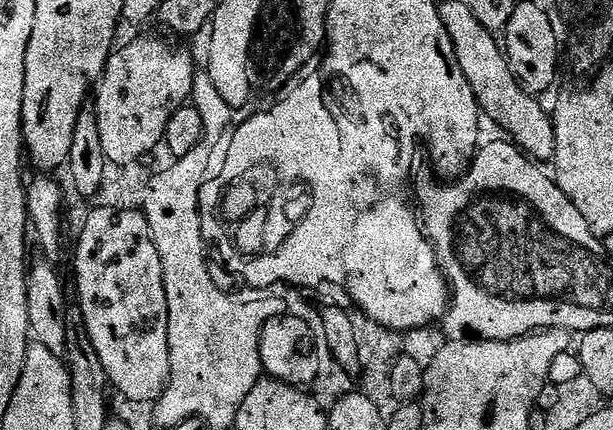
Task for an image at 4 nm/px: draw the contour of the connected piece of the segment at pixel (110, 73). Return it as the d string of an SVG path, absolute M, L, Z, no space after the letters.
M136 39L124 52L117 54L115 58L109 62L107 69L104 71L104 78L100 80L98 84L98 92L95 94L94 103L96 99L96 104L94 104L94 110L97 117L98 131L101 133L102 139L102 149L105 150L105 157L108 159L109 164L115 165L117 163L120 167L128 167L131 163L136 163L139 161L143 155L148 155L156 146L163 144L165 142L164 134L168 128L169 121L174 117L174 113L179 109L179 107L185 106L191 100L192 97L192 86L196 81L196 72L198 70L197 64L192 64L192 59L183 51L180 47L175 47L172 43L167 43L164 39Z

